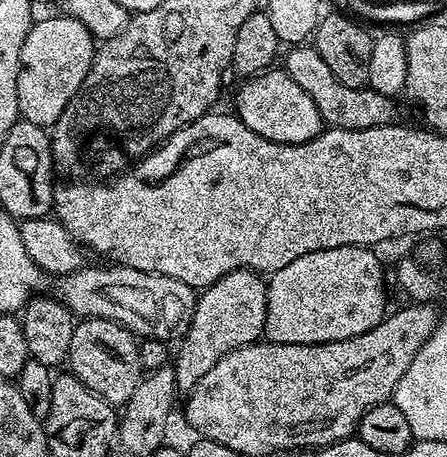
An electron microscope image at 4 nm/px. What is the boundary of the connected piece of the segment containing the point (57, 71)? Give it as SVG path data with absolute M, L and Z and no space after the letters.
M68 16L60 17L38 17L34 21L32 28L27 32L27 40L23 40L21 67L17 81L20 117L26 122L46 128L51 128L56 124L59 116L63 116L63 108L67 108L67 104L81 91L81 85L91 68L95 53L93 33L85 28L79 20Z

